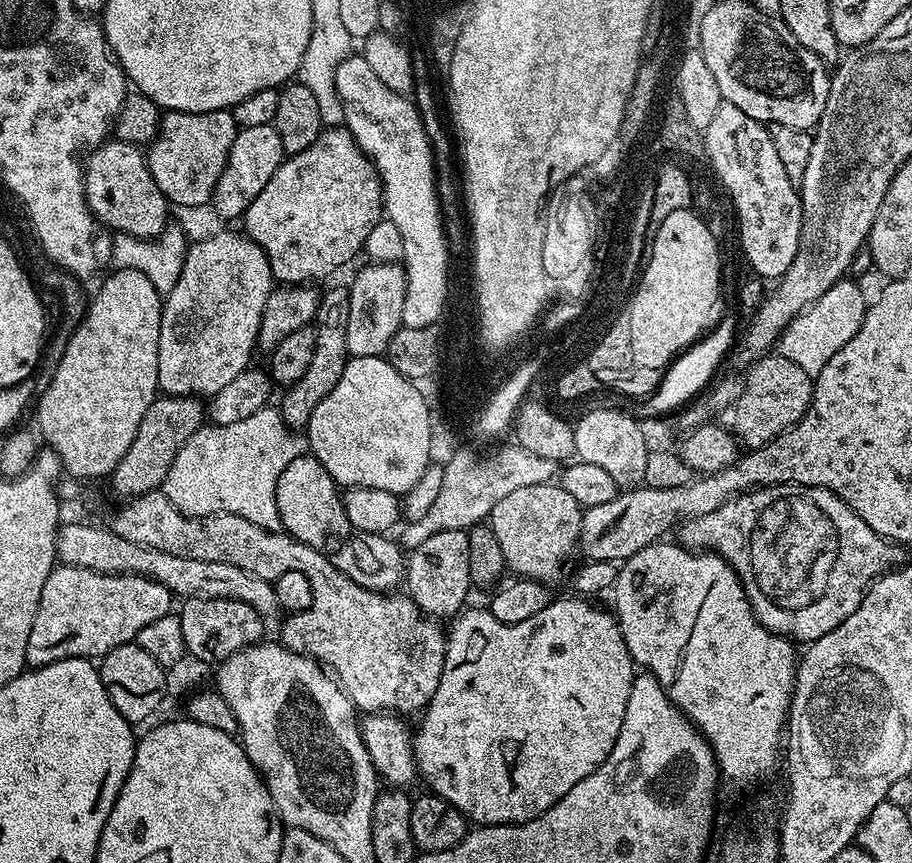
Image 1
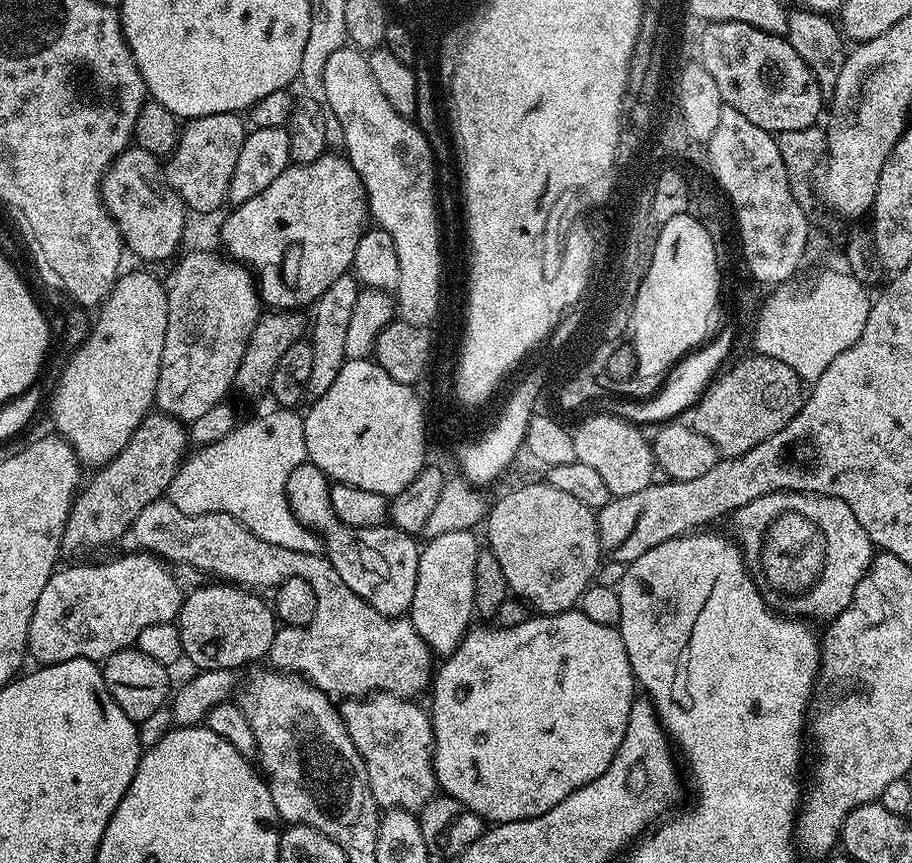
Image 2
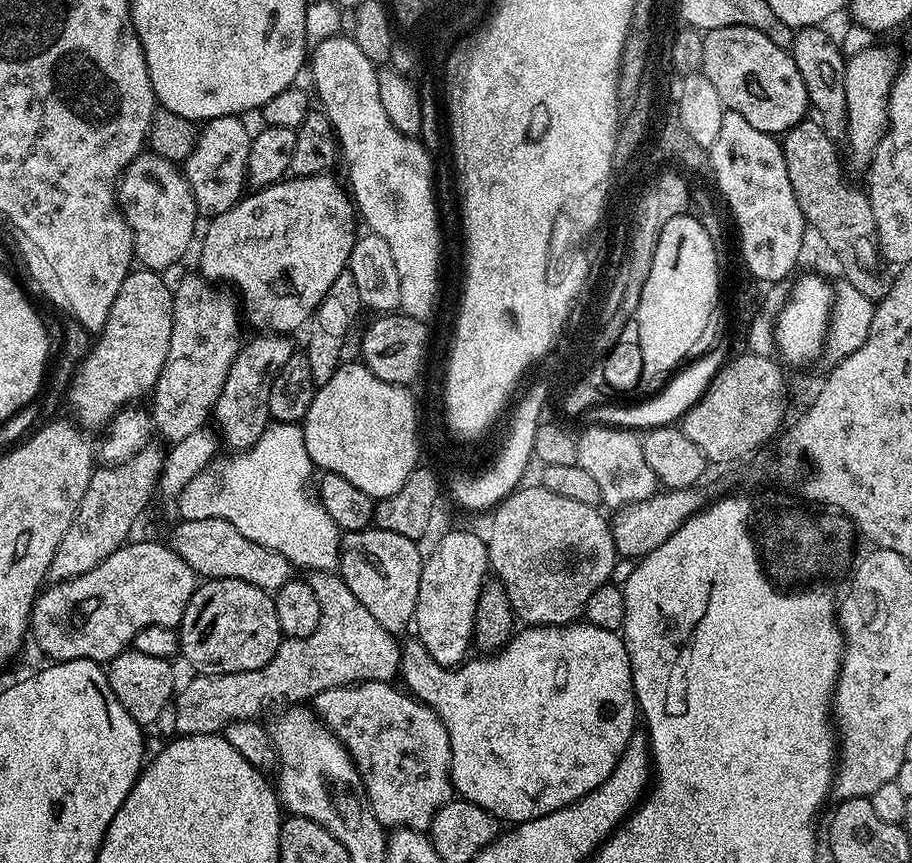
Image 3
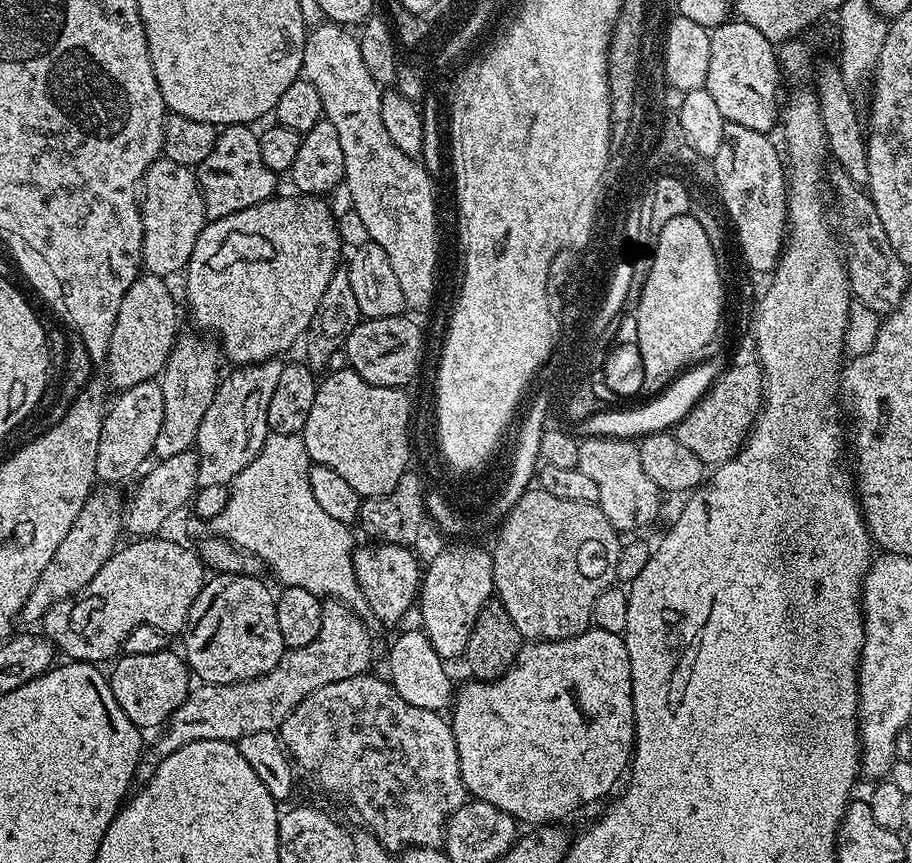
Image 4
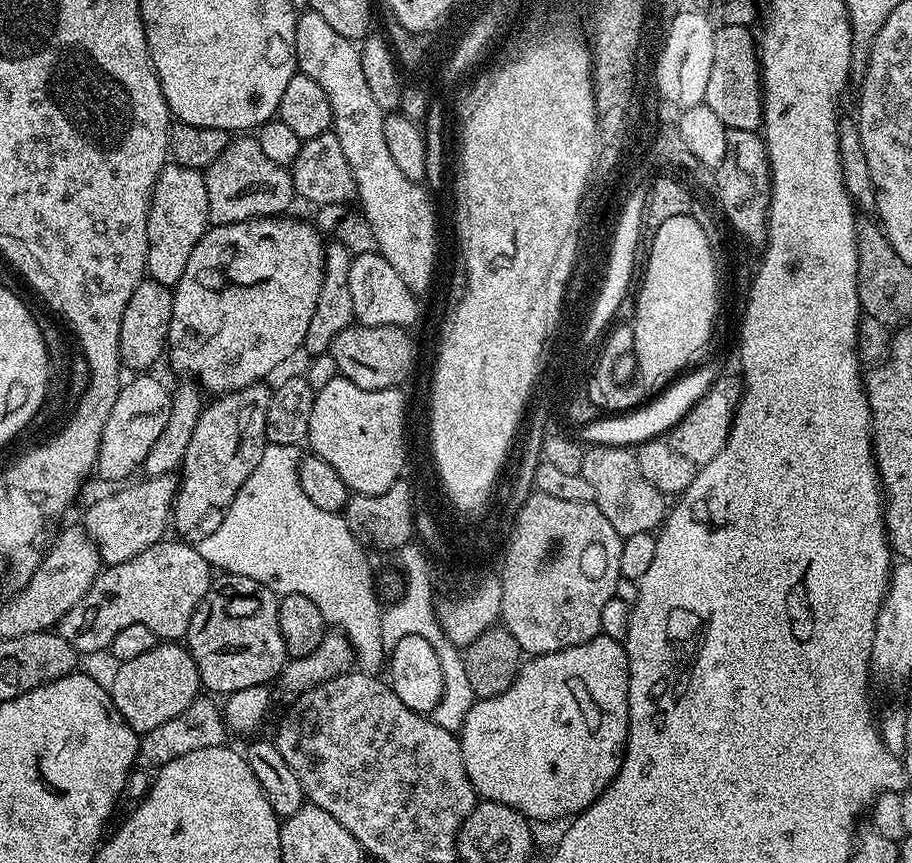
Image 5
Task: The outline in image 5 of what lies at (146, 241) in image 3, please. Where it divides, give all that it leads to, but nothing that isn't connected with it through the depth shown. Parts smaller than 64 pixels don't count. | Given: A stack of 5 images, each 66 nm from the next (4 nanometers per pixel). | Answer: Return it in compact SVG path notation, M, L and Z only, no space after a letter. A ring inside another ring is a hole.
M175 162L165 163L163 170L156 176L156 184L152 188L152 203L148 206L147 275L163 284L175 286L186 270L186 262L190 262L190 254L194 254L194 246L198 246L198 242L209 227L208 199L203 171L198 168L187 168Z

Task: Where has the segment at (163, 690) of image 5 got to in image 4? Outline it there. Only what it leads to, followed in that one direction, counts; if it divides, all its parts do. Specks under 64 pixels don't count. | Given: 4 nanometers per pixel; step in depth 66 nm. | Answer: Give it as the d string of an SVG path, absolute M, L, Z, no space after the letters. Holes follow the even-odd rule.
M172 650L158 654L121 655L111 665L113 668L110 671L110 683L114 698L118 706L122 706L122 714L126 714L126 718L130 718L130 722L137 728L159 729L168 723L174 710L178 710L178 706L182 706L182 702L188 697L190 669L177 653L176 656Z

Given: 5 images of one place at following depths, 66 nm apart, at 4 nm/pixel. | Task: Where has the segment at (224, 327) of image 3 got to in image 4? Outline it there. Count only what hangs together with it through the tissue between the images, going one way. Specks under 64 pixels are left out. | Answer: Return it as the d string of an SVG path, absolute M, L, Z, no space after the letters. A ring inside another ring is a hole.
M181 335L176 345L172 347L170 358L158 380L162 390L164 417L153 446L156 460L174 458L174 454L187 452L195 445L202 414L206 414L210 402L214 402L216 387L222 379L222 371L220 372L222 356L215 347L213 348L196 336L184 335Z

